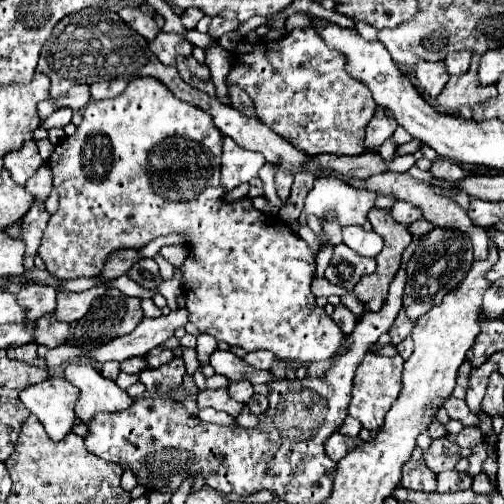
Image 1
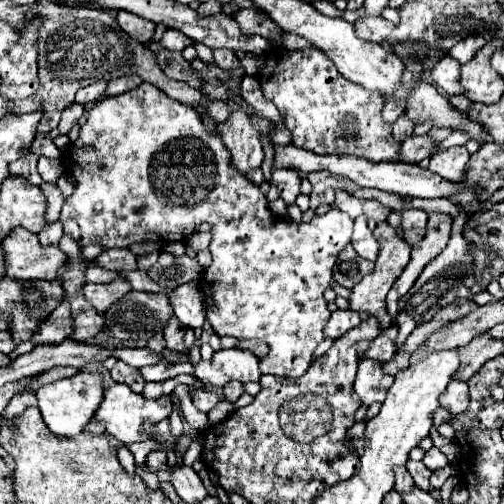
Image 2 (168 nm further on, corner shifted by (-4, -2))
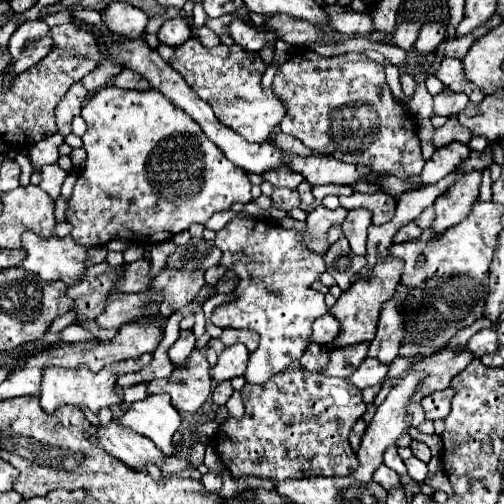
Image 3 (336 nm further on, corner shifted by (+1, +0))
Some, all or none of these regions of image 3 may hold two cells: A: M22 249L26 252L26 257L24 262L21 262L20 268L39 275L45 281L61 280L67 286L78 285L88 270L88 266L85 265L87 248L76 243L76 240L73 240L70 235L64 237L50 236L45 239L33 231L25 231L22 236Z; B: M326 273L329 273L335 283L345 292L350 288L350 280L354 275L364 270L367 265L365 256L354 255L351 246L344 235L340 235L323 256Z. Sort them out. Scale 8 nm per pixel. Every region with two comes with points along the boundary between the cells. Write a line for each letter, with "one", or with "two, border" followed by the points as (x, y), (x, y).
A: one
B: one

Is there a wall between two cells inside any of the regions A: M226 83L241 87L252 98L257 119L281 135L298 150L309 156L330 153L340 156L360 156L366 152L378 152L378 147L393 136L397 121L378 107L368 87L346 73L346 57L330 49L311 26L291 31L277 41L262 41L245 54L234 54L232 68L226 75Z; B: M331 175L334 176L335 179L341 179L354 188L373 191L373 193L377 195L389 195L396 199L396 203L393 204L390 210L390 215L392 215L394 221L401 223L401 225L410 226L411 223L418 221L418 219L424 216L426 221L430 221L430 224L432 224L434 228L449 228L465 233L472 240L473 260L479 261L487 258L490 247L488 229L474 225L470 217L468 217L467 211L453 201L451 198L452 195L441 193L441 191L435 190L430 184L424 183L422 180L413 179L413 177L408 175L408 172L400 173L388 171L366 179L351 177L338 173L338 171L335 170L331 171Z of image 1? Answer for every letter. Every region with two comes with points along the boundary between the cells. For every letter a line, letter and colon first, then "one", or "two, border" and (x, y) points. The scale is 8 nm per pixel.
A: two, border (377, 108), (365, 127), (364, 142), (370, 150)
B: two, border (396, 201), (406, 200), (412, 202), (423, 215)

